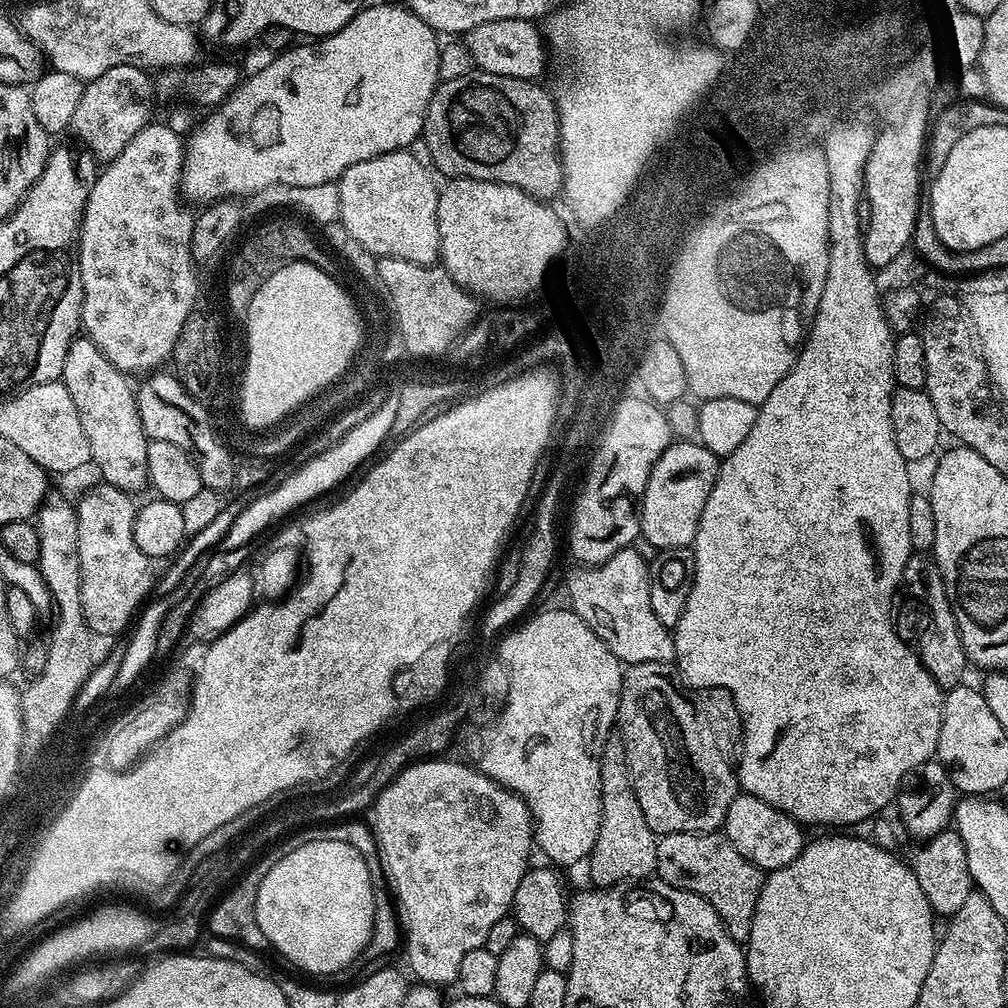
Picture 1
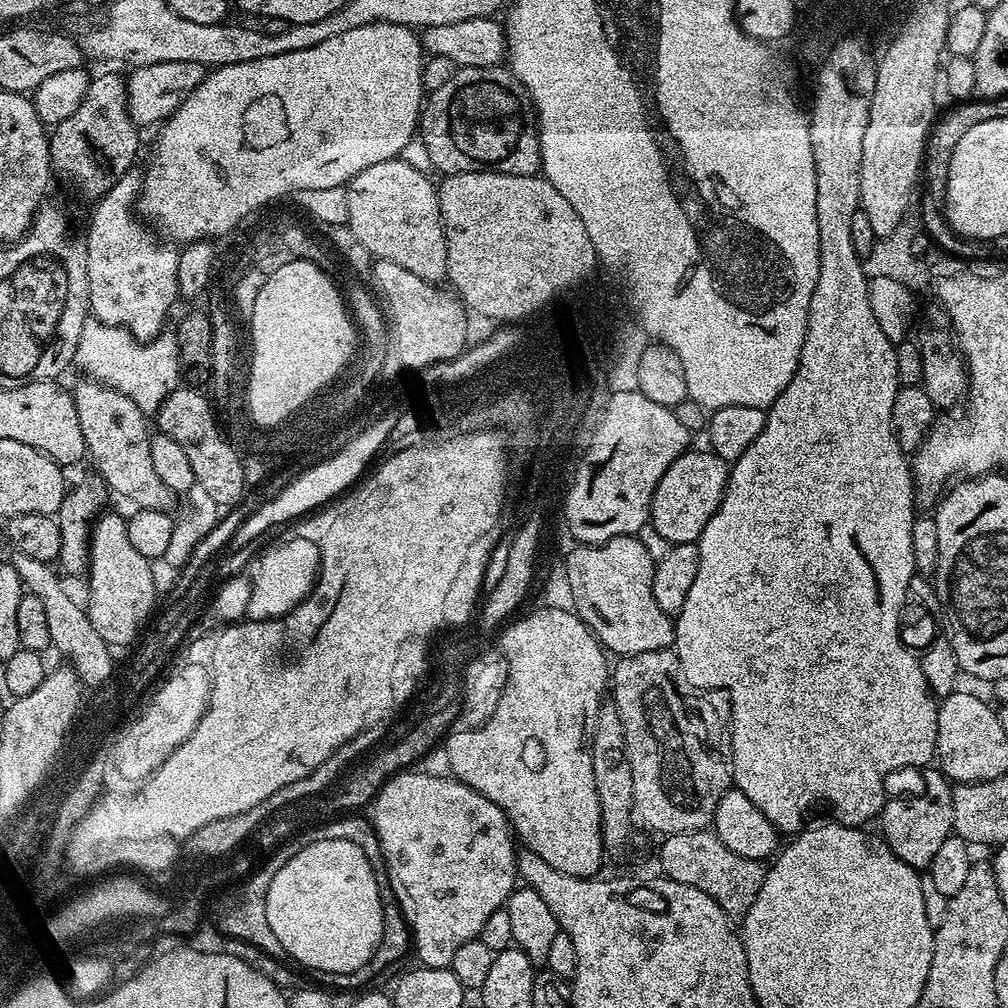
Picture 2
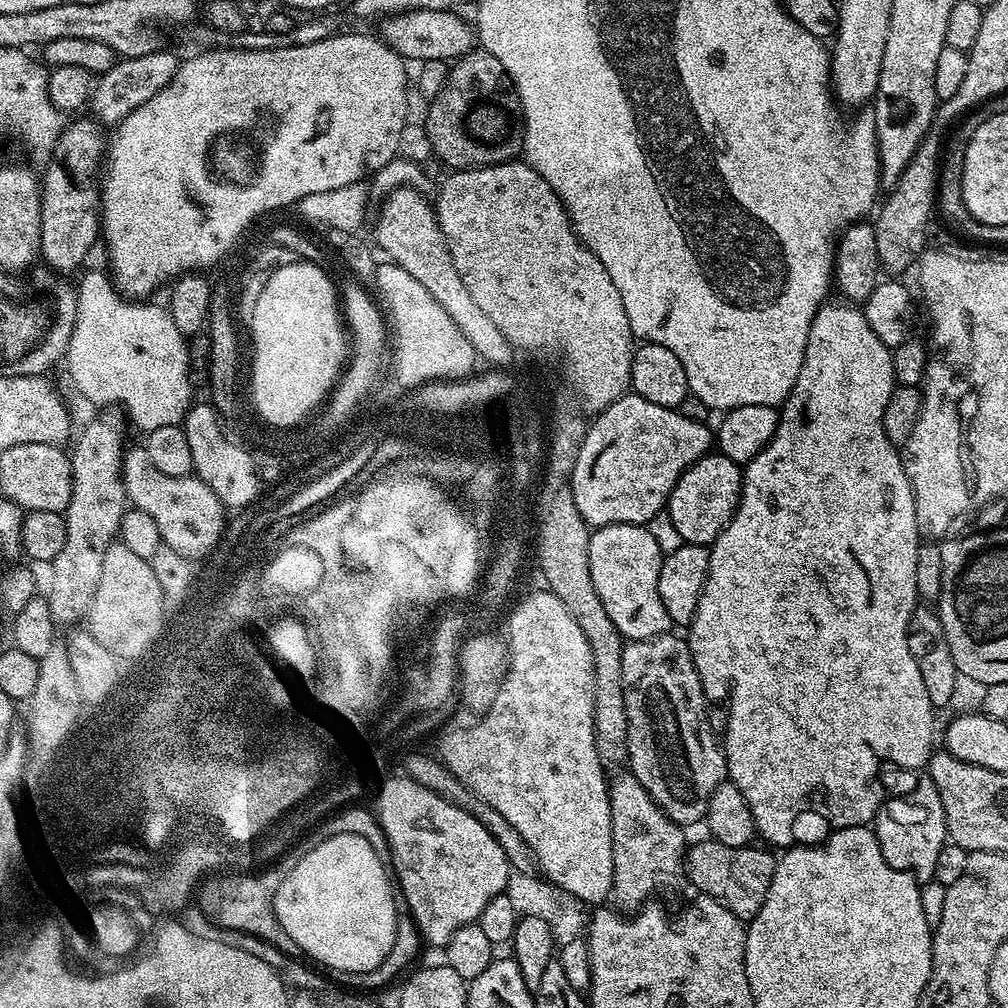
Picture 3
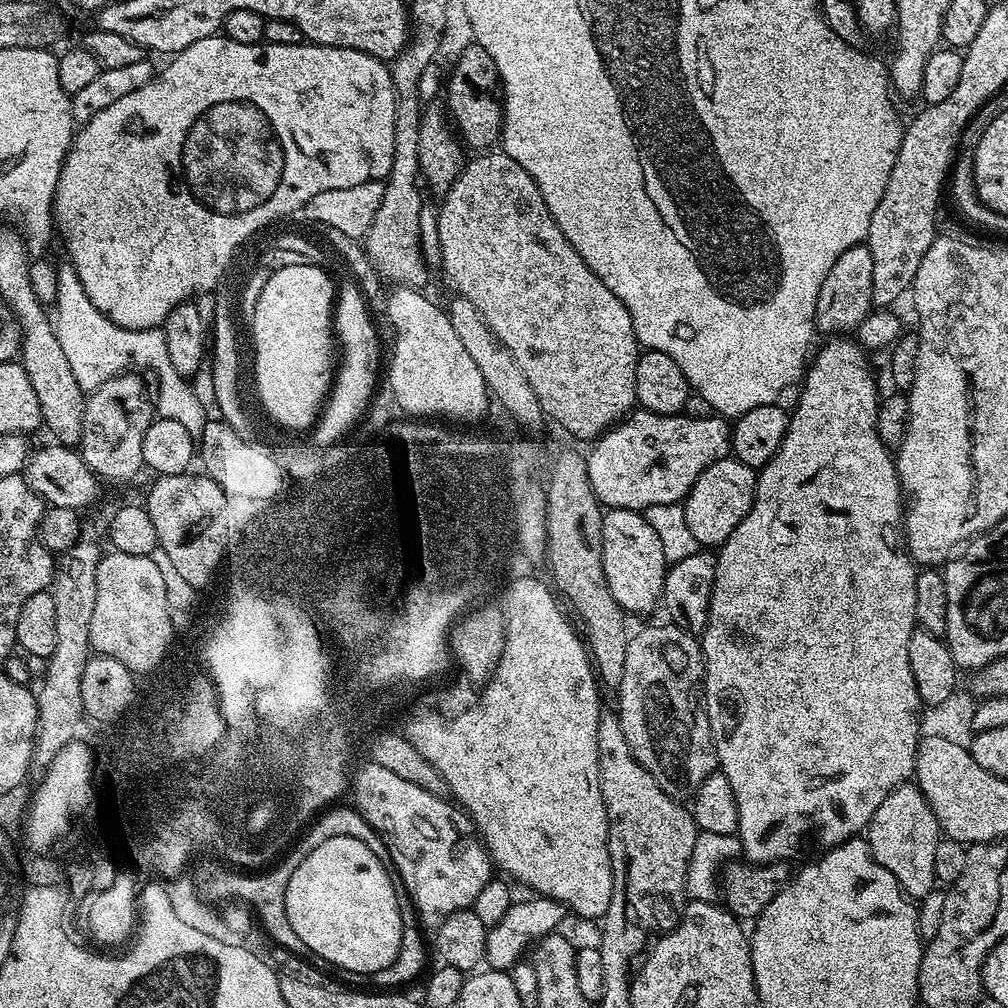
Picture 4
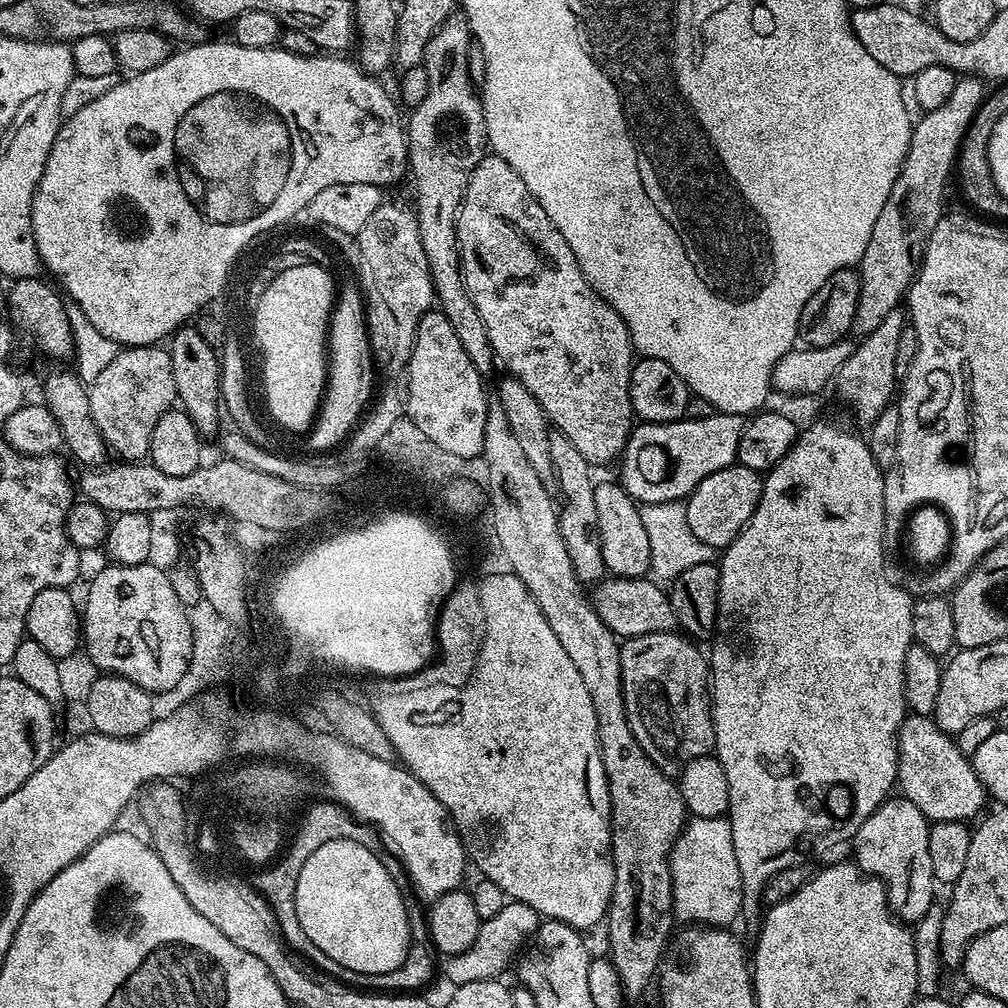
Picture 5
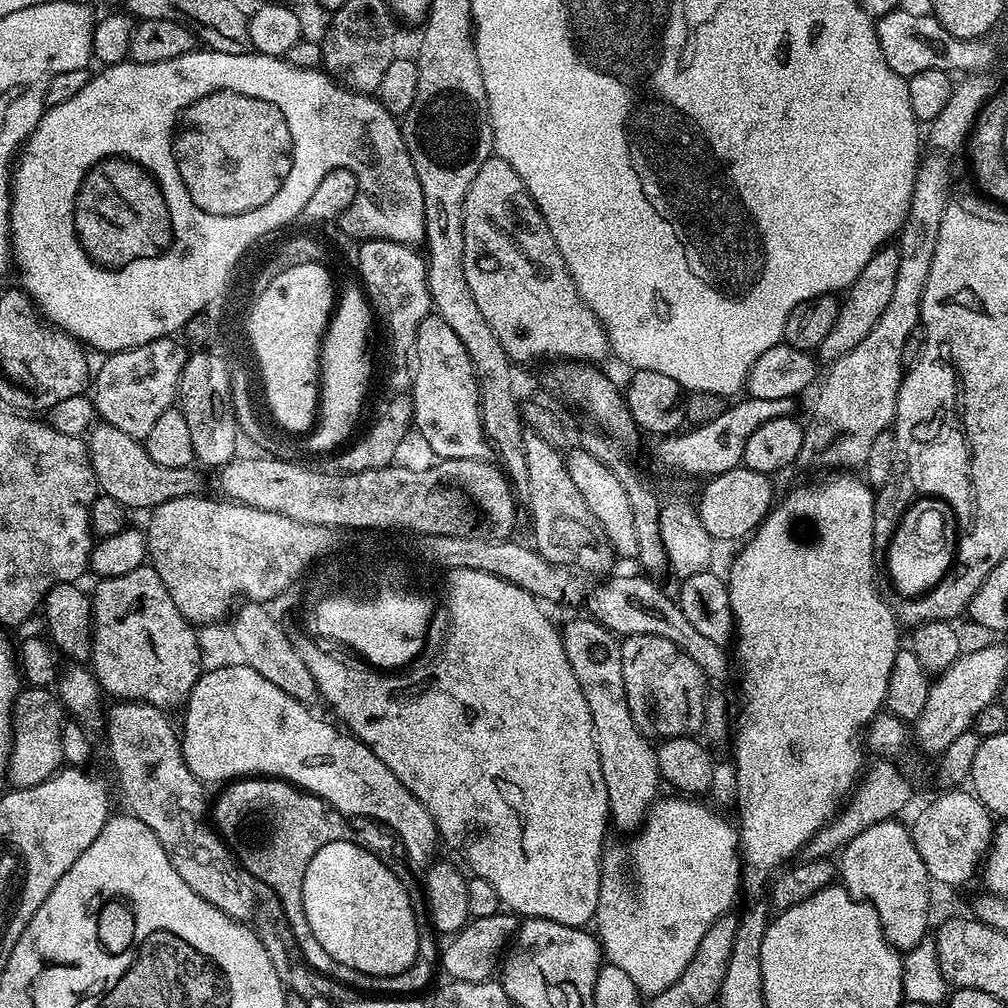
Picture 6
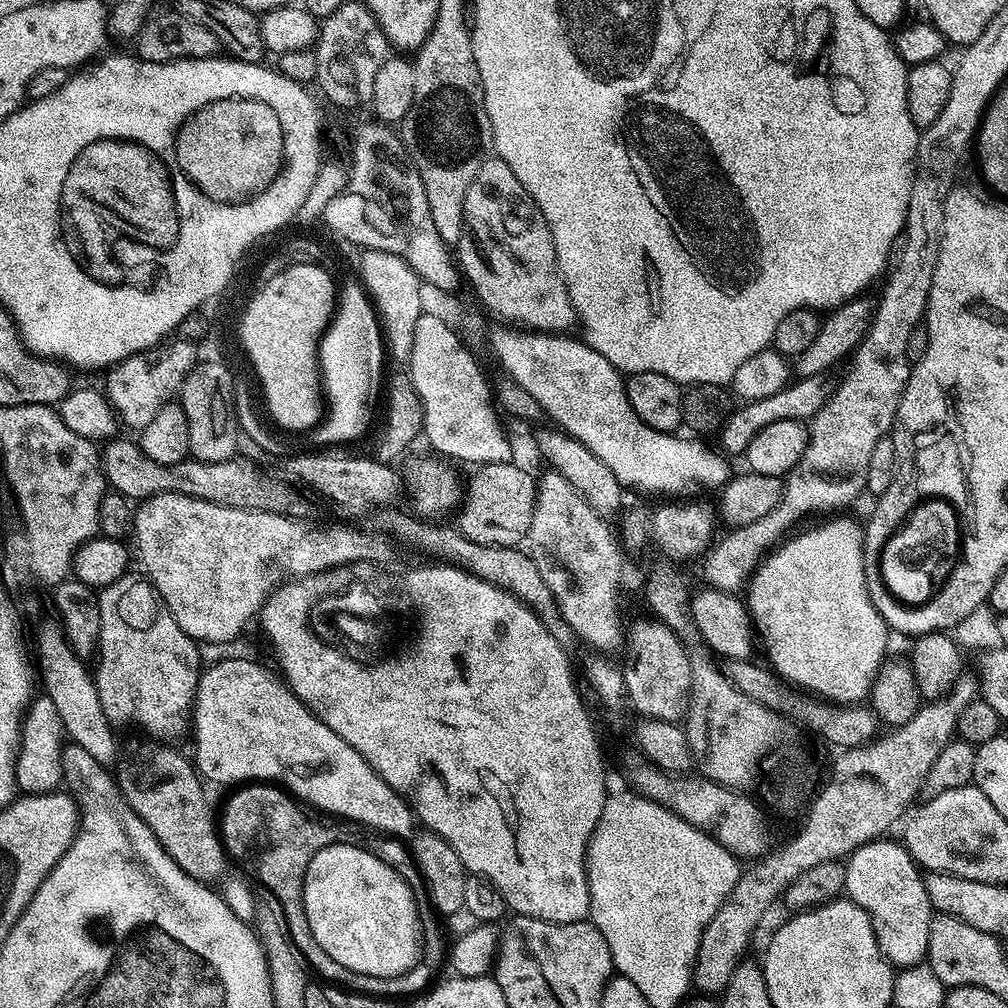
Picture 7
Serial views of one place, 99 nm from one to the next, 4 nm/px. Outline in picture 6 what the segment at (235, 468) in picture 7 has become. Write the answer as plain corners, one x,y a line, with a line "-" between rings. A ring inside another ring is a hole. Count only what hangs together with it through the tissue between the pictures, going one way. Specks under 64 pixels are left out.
103,422
93,423
86,436
88,453
92,458
96,483
102,489
103,495
122,502
125,509
148,508
182,498
194,496
201,491
200,472
196,466
162,466
150,458
141,441
130,438
130,434
122,434
118,426
110,426

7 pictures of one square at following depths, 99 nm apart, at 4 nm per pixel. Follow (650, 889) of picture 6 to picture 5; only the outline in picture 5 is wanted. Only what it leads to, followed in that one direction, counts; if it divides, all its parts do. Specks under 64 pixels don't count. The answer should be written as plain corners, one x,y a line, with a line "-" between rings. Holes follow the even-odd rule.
692,816
668,856
668,872
672,876
672,911
677,921
728,926
735,916
741,915
744,887
738,874
738,858
734,858
731,820
724,816

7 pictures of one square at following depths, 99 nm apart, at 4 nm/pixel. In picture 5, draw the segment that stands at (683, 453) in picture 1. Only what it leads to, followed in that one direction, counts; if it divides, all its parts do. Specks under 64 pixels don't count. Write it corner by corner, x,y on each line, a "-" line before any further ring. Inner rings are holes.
739,462
710,474
710,478
702,478
702,482
698,482
696,489
686,498
686,517
690,529
694,530
699,541
713,550
727,548
754,514
763,489
761,473

